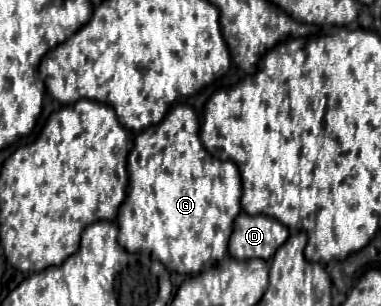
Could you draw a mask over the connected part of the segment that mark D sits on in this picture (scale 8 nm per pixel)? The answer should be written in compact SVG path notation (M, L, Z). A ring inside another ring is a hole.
M241 211L235 217L229 237L229 255L235 259L271 259L287 241L289 229L267 215L247 215Z

